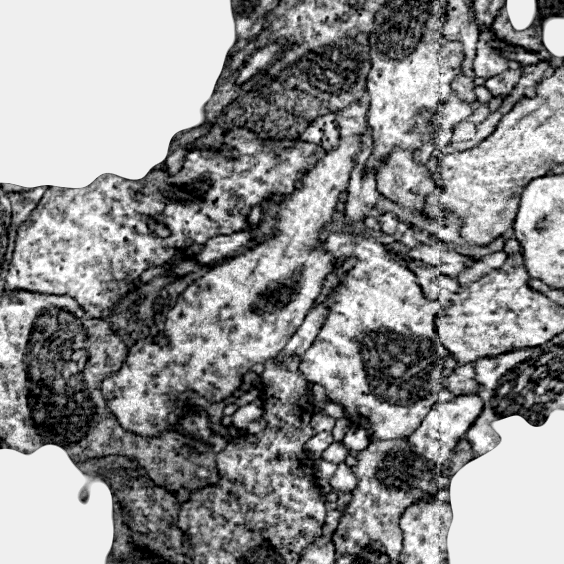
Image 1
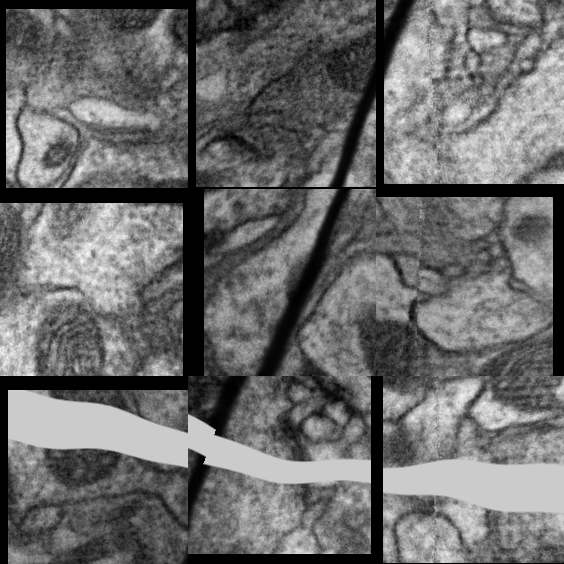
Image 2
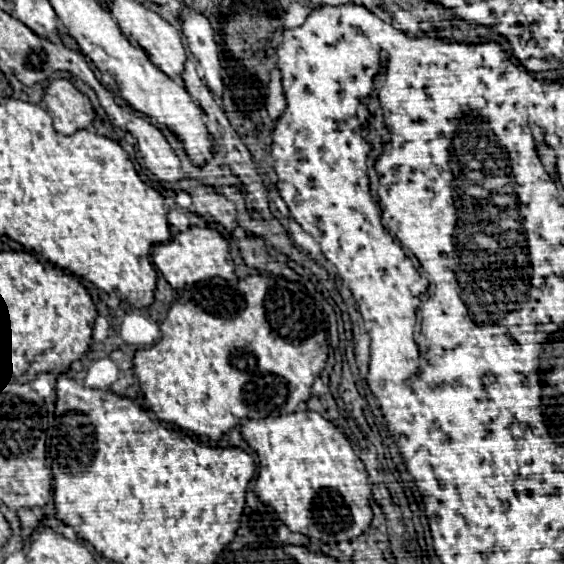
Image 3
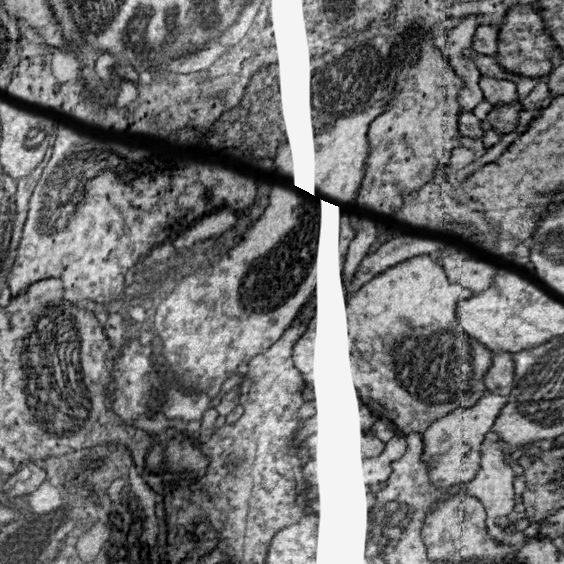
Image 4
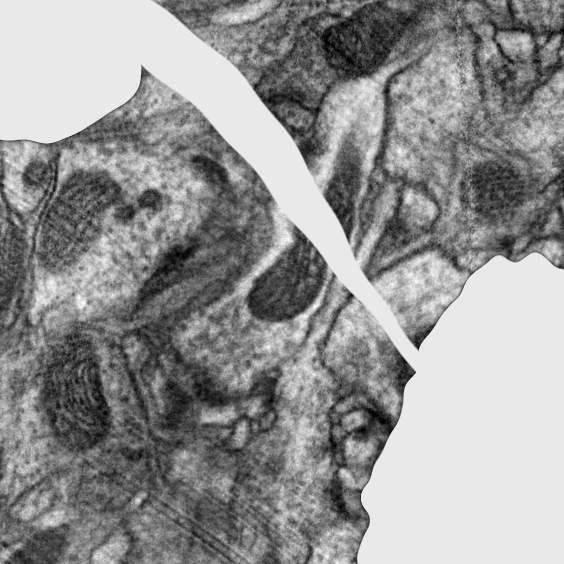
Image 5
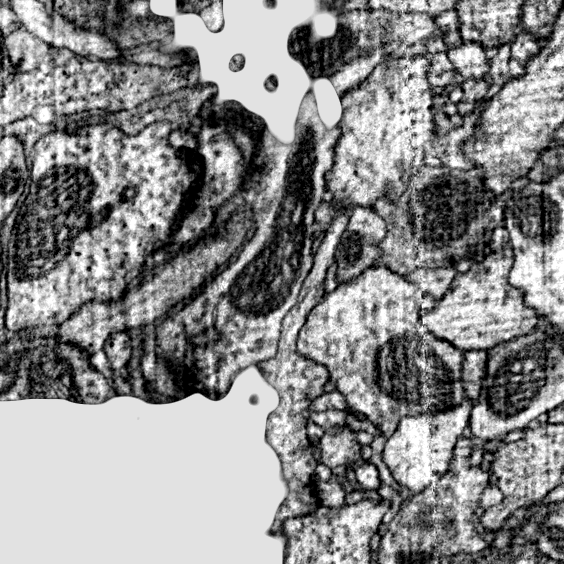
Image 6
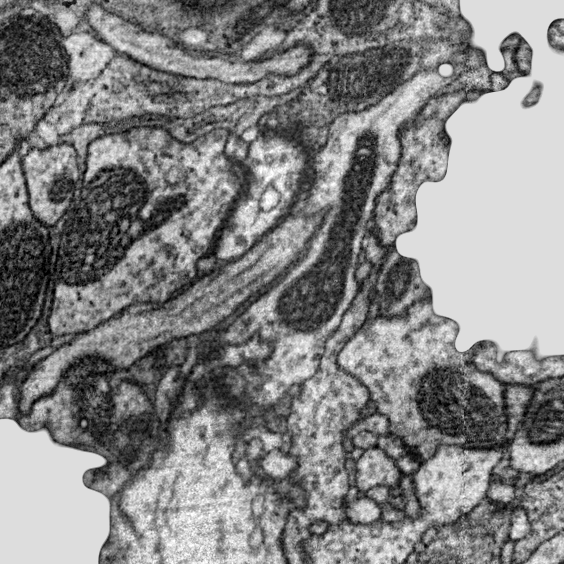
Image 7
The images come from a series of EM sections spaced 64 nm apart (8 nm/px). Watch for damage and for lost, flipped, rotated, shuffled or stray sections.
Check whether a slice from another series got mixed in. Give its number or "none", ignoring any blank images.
3

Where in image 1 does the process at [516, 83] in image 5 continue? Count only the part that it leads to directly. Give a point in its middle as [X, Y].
[501, 85]

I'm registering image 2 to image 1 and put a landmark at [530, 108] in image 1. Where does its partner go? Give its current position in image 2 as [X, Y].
[527, 83]

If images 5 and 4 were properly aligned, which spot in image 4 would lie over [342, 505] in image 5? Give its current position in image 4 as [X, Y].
[307, 500]

